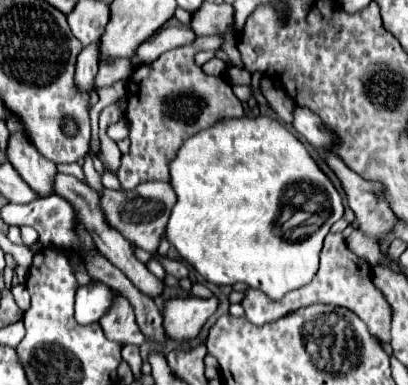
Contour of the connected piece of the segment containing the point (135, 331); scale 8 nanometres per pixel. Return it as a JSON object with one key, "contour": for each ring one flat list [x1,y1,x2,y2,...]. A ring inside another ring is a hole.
{"contour":[[117,294,117,302,113,302,113,306,99,322,109,340,115,340,121,344,135,344,135,346,141,346,145,342,145,336,135,322,133,306,121,294]]}

